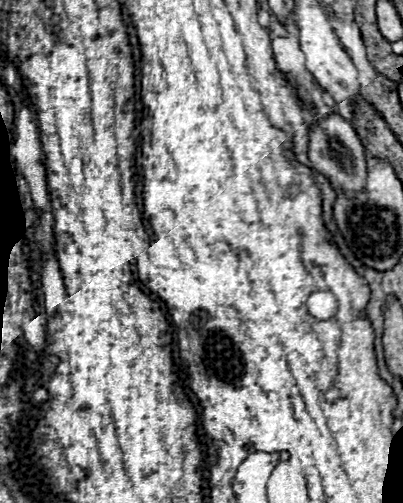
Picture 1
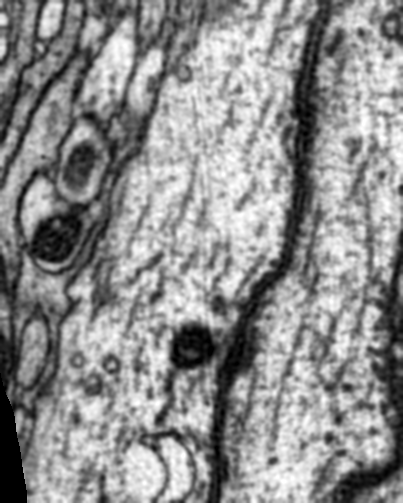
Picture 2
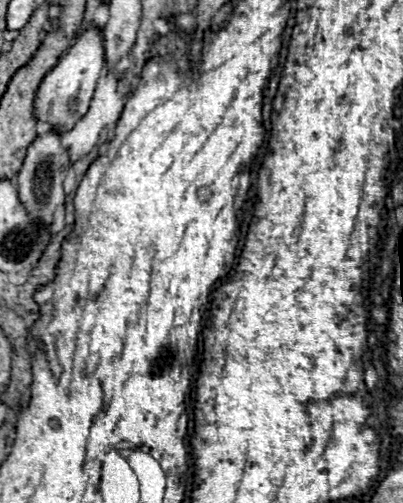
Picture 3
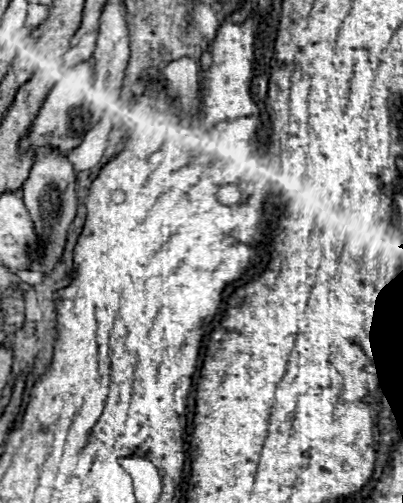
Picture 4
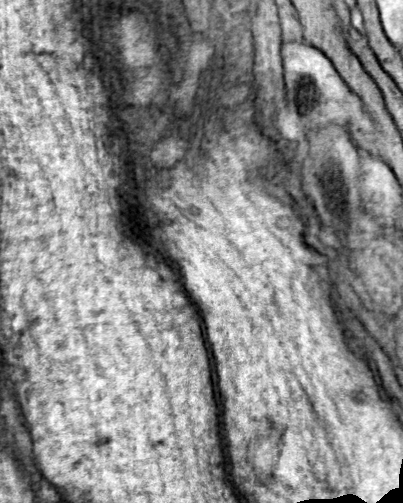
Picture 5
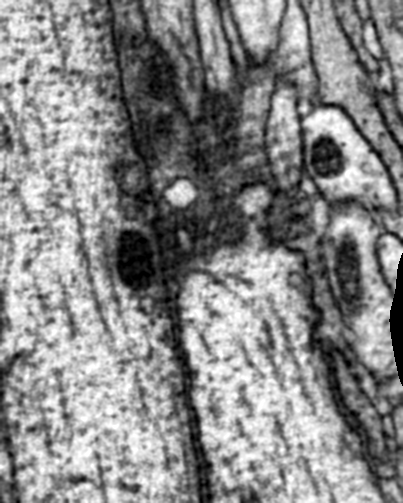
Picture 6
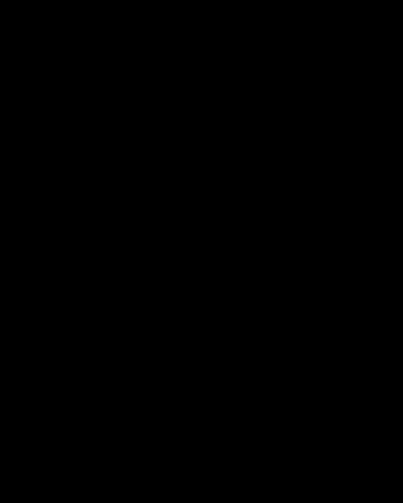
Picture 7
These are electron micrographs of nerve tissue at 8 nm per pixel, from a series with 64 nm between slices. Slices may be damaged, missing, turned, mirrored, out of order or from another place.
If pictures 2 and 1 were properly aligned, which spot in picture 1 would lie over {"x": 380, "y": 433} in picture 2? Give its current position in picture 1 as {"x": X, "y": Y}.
{"x": 39, "y": 465}

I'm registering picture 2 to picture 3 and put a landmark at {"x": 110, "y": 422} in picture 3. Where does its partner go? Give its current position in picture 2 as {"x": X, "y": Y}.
{"x": 134, "y": 410}

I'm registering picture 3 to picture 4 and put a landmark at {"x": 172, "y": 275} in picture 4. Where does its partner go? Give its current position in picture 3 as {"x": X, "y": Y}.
{"x": 169, "y": 274}

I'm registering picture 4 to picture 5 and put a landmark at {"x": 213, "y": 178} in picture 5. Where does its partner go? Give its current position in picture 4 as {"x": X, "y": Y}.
{"x": 161, "y": 195}

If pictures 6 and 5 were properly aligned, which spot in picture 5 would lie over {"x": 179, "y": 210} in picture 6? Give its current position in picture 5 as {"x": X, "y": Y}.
{"x": 164, "y": 171}

